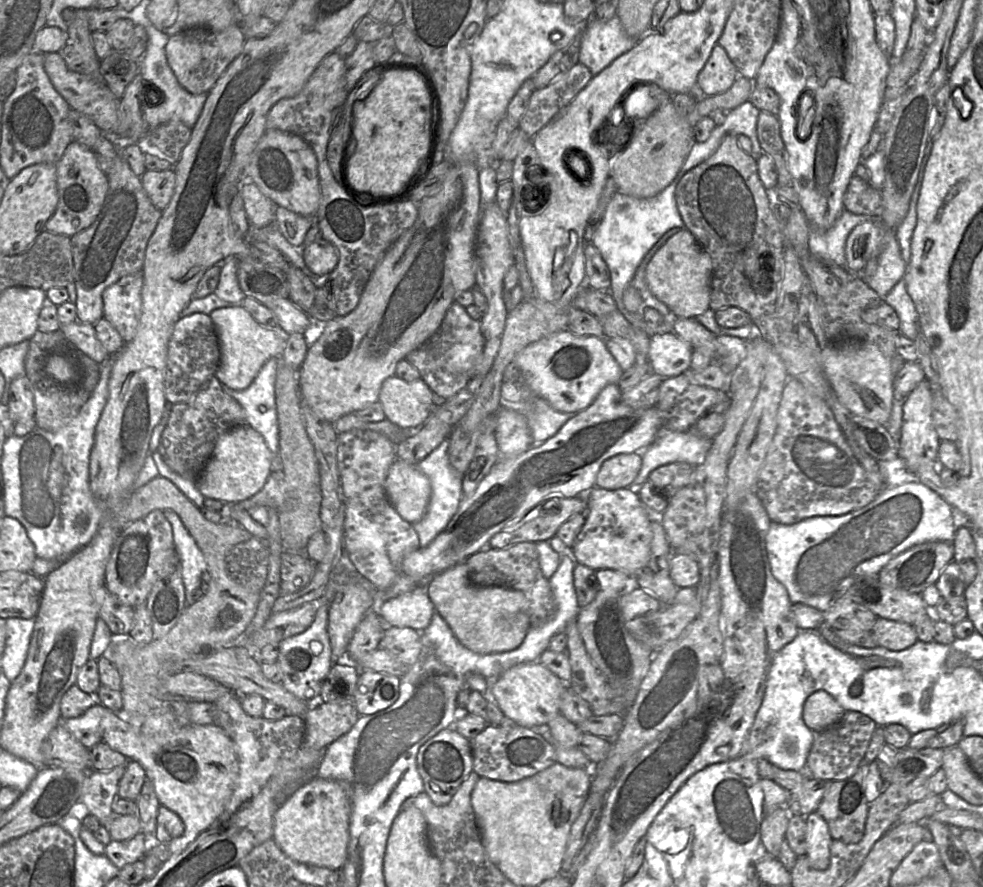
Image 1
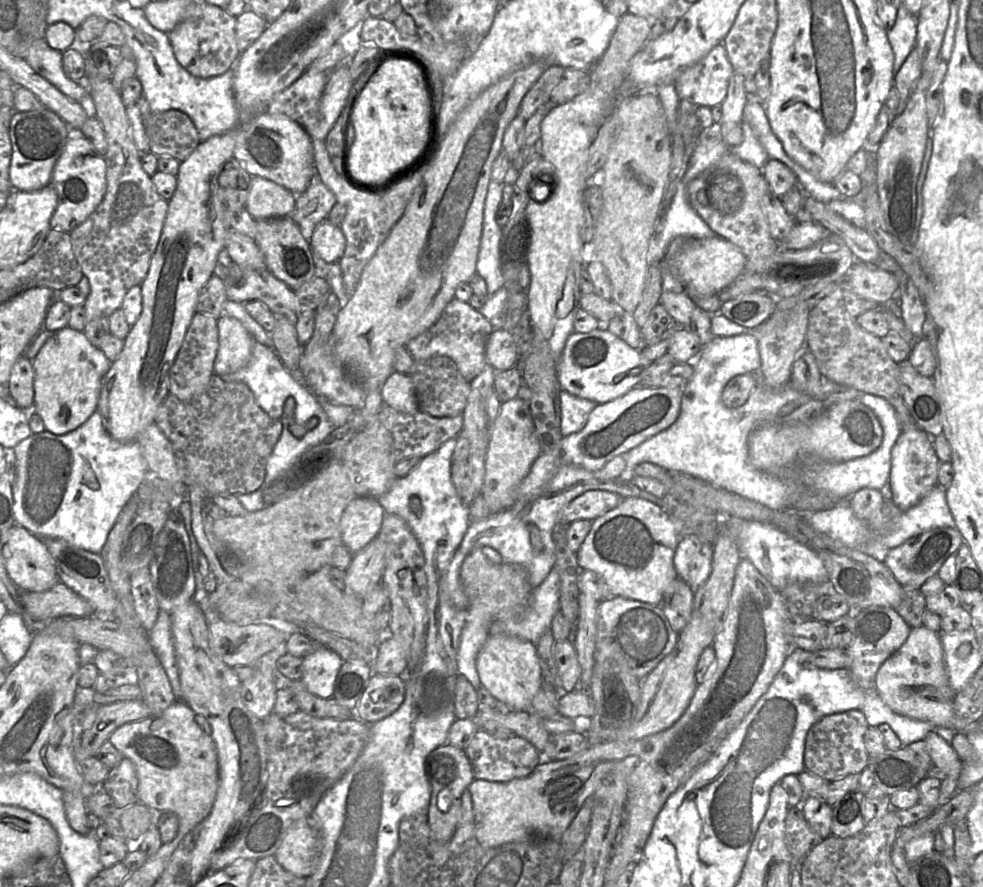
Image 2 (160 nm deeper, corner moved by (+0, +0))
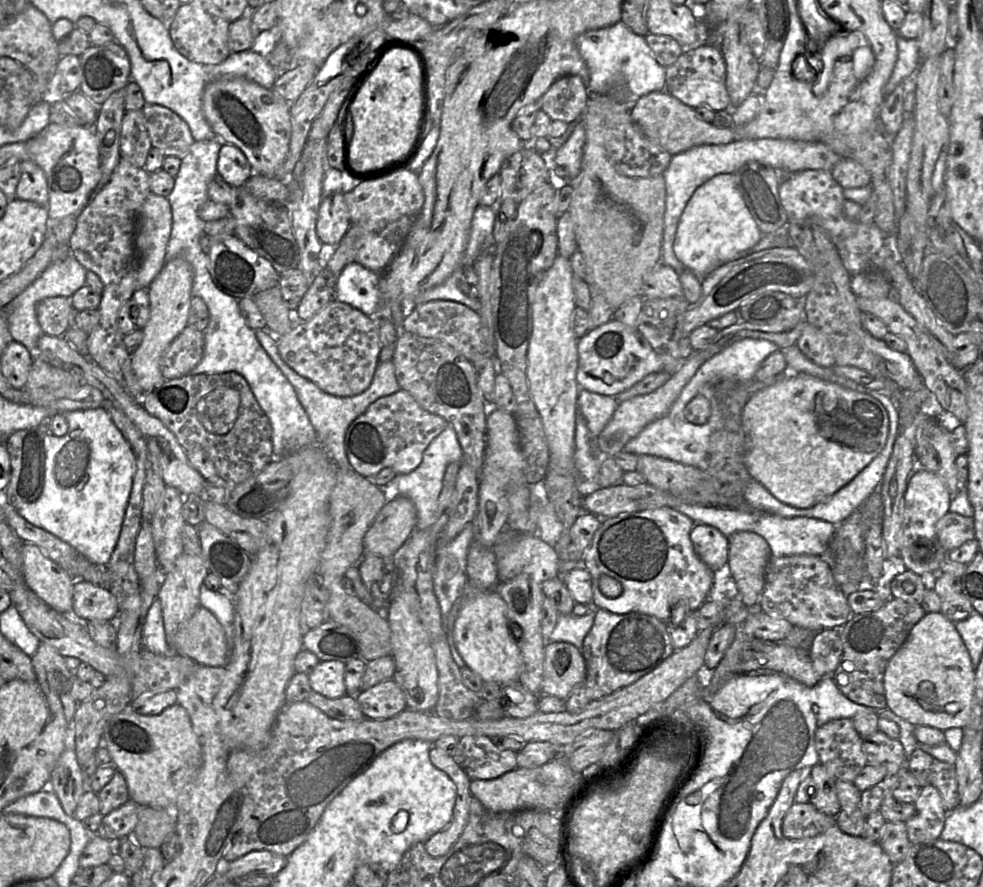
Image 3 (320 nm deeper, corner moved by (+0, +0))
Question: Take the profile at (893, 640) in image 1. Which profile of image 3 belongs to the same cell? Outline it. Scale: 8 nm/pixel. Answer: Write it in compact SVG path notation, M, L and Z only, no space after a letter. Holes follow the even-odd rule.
M890 597L875 611L851 615L841 628L843 653L838 667L832 674L839 690L859 705L877 709L887 708L883 683L886 666L925 613L921 604Z

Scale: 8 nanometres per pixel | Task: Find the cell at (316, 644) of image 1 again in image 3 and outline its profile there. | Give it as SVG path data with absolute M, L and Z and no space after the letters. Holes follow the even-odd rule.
M320 661L308 674L312 691L331 699L347 695L344 683L345 667L340 661Z

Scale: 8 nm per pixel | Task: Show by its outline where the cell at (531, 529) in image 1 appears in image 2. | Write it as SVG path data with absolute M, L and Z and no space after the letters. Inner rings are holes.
M590 490L573 499L560 514L560 525L569 525L575 520L594 520L615 508L622 497L605 490Z

